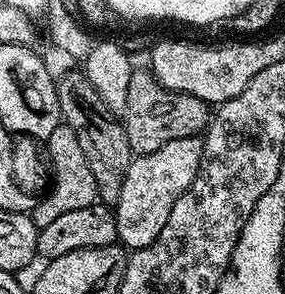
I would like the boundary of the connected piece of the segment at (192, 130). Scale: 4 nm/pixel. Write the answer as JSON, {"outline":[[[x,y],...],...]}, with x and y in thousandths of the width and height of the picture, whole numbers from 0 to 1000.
{"outline":[[[474,238],[449,265],[449,361],[435,384],[435,418],[449,456],[449,497],[470,531],[533,524],[618,469],[660,469],[719,452],[744,391],[740,357],[719,354],[674,320],[632,320],[579,299],[523,238]]]}

